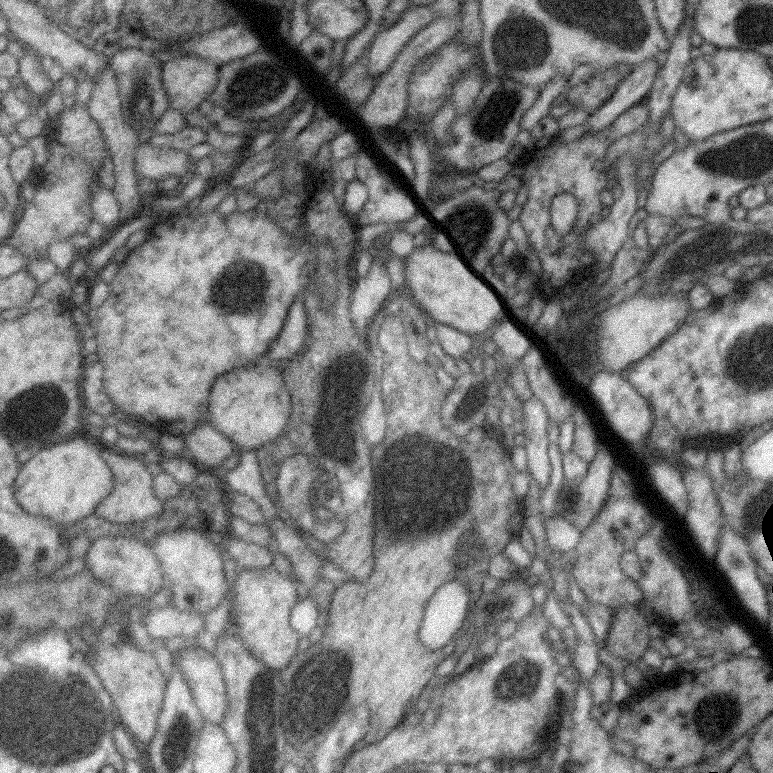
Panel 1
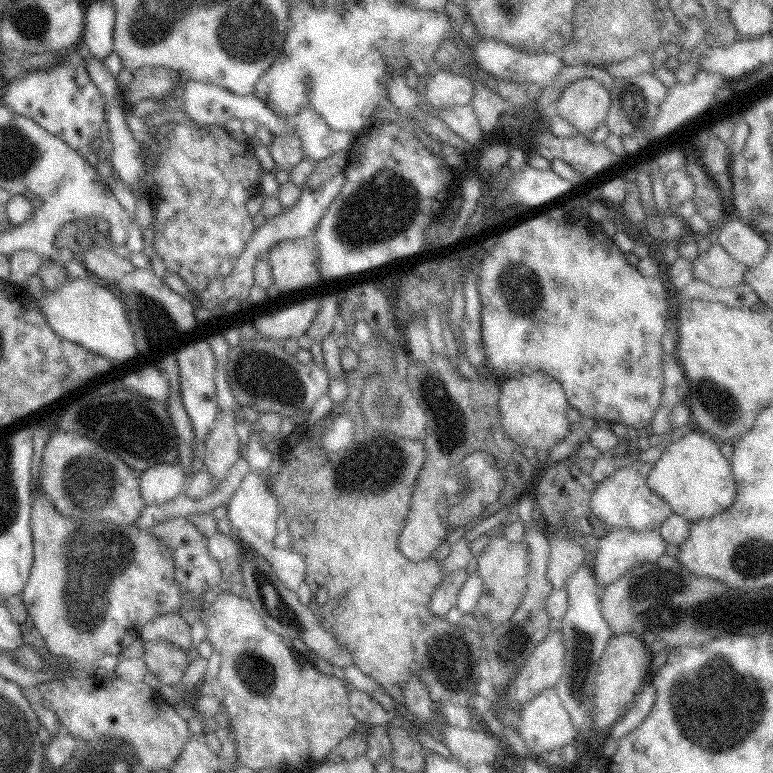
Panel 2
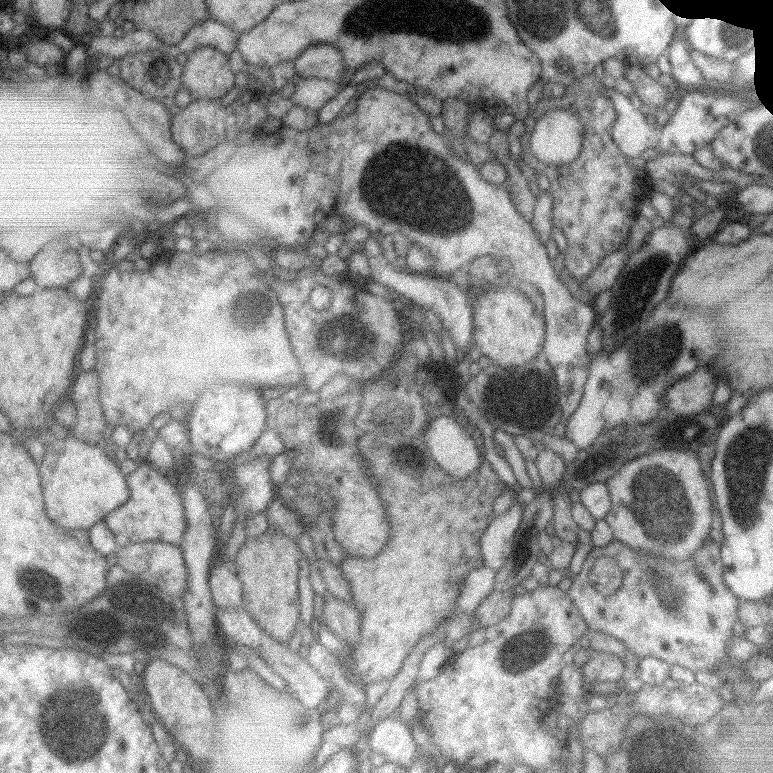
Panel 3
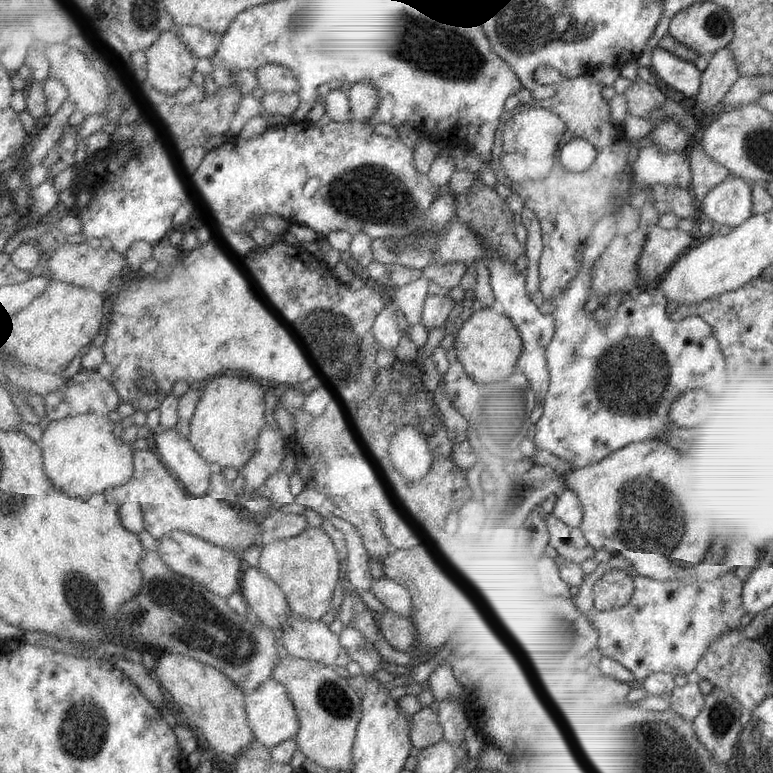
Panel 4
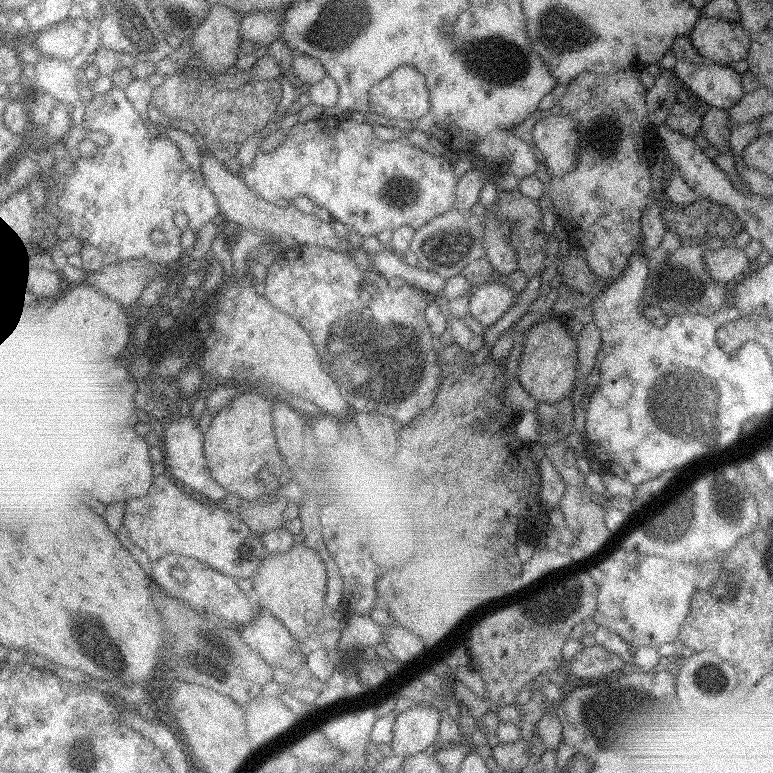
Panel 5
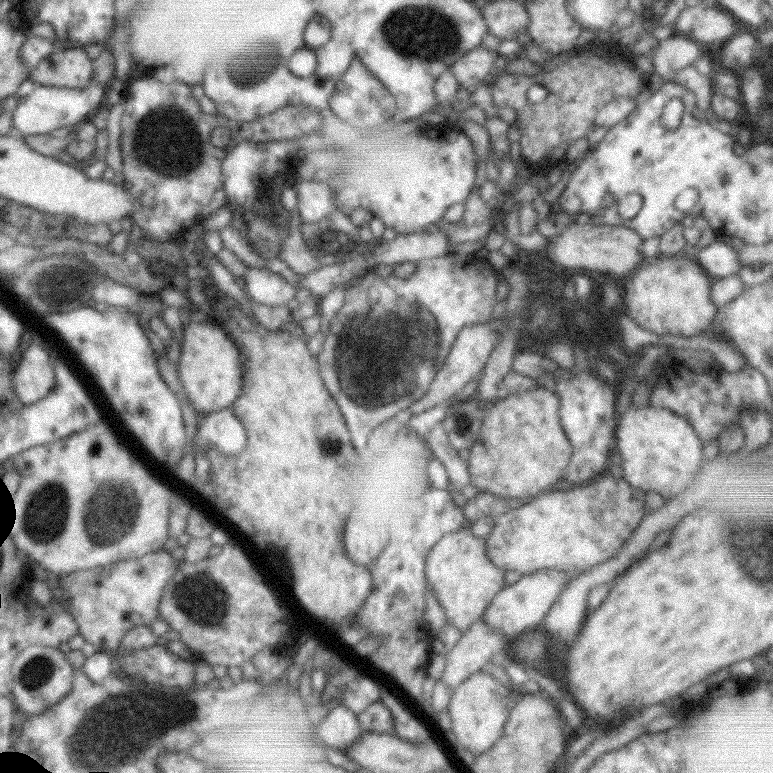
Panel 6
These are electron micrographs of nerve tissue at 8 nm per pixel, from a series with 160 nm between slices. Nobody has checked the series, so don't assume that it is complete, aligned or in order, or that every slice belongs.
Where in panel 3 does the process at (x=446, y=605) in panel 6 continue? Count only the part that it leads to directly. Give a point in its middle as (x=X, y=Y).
(x=268, y=570)

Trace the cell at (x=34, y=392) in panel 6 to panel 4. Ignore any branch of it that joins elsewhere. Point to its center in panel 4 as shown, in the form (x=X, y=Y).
(x=694, y=408)

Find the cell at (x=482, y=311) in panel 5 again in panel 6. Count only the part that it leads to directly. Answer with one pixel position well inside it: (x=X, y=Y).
(x=268, y=288)

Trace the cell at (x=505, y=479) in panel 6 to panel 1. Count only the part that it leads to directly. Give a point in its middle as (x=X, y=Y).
(x=249, y=406)

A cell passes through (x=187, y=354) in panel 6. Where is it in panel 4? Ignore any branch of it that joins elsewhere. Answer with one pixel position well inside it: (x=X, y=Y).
(x=487, y=345)

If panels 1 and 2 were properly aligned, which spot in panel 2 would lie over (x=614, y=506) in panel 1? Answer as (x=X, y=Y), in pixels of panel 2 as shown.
(x=174, y=514)

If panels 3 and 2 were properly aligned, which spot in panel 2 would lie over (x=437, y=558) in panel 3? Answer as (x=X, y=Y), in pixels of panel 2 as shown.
(x=339, y=553)

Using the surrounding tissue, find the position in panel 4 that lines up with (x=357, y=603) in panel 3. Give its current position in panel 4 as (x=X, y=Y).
(x=389, y=597)

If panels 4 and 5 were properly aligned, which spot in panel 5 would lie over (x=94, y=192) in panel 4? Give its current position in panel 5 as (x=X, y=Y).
(x=100, y=210)

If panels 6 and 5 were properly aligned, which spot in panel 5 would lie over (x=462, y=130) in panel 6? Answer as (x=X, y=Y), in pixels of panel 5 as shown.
(x=311, y=125)

